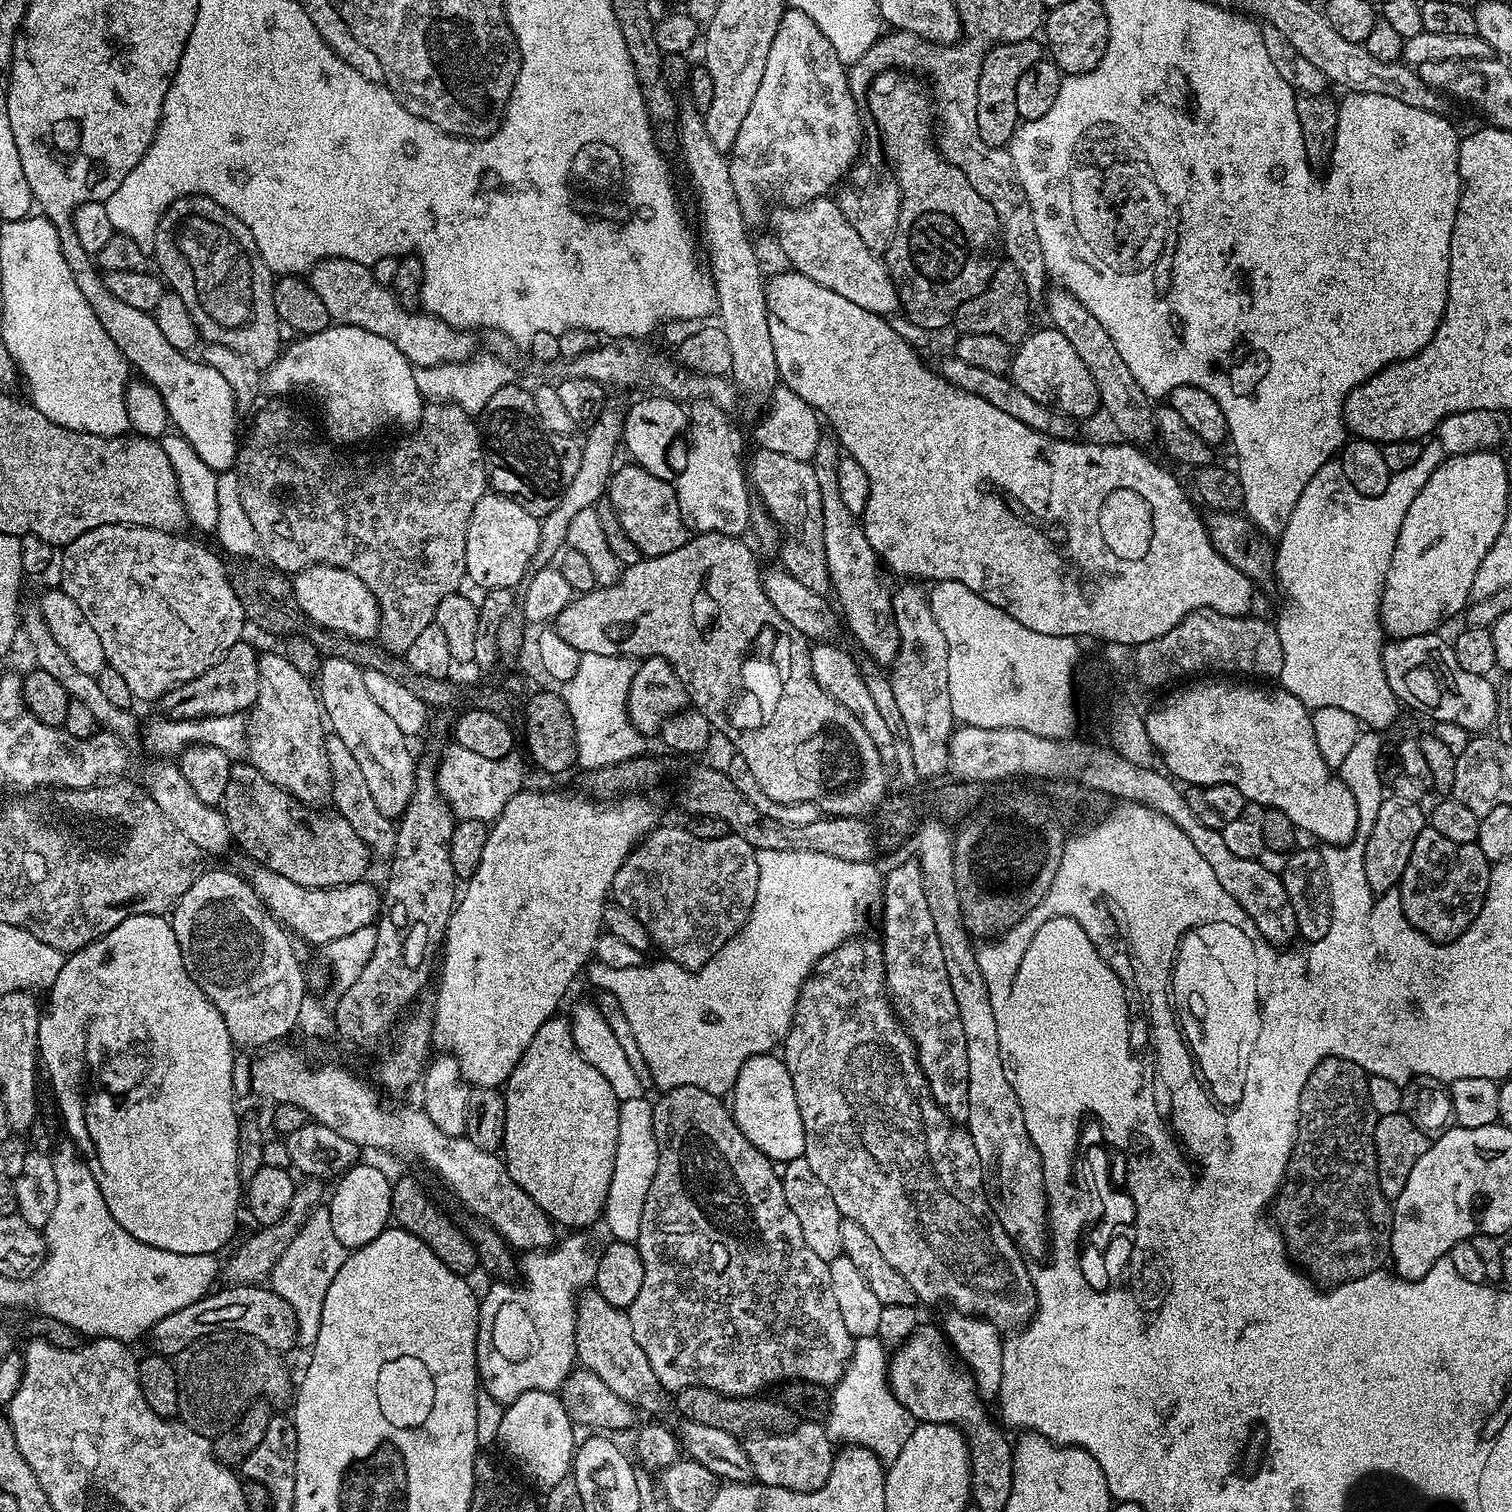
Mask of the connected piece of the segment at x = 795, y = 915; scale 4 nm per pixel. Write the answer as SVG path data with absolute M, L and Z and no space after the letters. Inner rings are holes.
M759 850L756 853L758 862L758 890L754 898L754 906L750 910L748 920L727 940L724 945L710 958L710 962L703 968L689 970L681 967L672 960L659 958L653 964L642 962L638 966L630 966L630 978L624 978L624 970L614 970L614 966L602 966L595 962L589 963L586 968L588 980L600 992L609 992L618 998L622 1013L630 1022L631 1033L637 1039L638 1049L646 1060L646 1066L650 1068L650 1074L658 1082L661 1089L667 1090L678 1086L698 1086L698 1090L714 1092L724 1098L731 1093L738 1070L749 1060L751 1056L757 1056L763 1052L772 1052L783 1041L788 1033L788 1027L792 1025L792 1011L796 1009L796 999L800 993L800 987L804 985L804 979L812 973L813 968L821 957L830 950L843 944L845 940L851 940L857 935L860 928L860 919L864 916L864 907L868 904L868 896L881 891L882 872L875 868L872 862L846 862L842 858L830 858L830 854L818 854L817 852L795 852L794 850Z

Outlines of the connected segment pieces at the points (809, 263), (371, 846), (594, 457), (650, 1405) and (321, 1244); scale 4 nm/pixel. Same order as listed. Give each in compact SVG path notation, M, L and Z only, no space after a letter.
M817 198L799 206L781 207L776 216L776 240L780 243L780 252L789 260L797 272L814 278L818 286L850 298L862 310L877 312L885 318L900 308L896 296L896 287L888 273L888 265L877 253L871 252L858 238L858 232L840 212L839 203L832 198Z
M335 734L329 735L325 739L325 748L328 752L328 765L331 770L332 795L330 802L337 815L350 824L358 838L367 845L369 851L376 857L389 857L396 847L396 829L393 819L384 816L371 797L367 787L366 778L363 777L362 770L359 769L358 762L354 759L354 754L346 747L346 742L338 738Z
M606 410L596 419L596 423L587 429L587 432L588 437L582 440L580 465L578 466L578 474L574 474L574 482L570 482L566 494L562 494L562 502L558 502L558 506L554 506L554 510L550 510L550 514L540 520L540 541L538 542L538 550L532 559L533 565L551 565L555 552L565 547L567 528L575 514L595 505L607 493L608 482L612 479L614 465L617 463L617 461L615 462L616 447L619 449L622 444L623 415L619 411L616 413L612 410Z
M595 1290L581 1291L576 1297L576 1359L635 1409L660 1412L669 1407L670 1393L658 1382L650 1358L638 1346L627 1311L610 1306Z
M316 1206L305 1215L304 1223L272 1265L270 1287L289 1304L290 1310L296 1315L296 1335L301 1345L311 1346L316 1341L326 1290L334 1274L338 1274L345 1255L342 1242L338 1242L334 1234L334 1226L330 1226L327 1207Z

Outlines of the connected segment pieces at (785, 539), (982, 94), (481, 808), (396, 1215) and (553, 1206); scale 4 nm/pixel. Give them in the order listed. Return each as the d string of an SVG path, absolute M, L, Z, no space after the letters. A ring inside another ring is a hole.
M757 447L756 453L746 460L746 479L751 491L760 495L759 503L780 529L778 545L779 563L806 590L824 594L829 591L826 546L822 542L822 494L818 490L818 478L814 478L811 463L798 458L786 458L786 454L774 454L774 450Z
M1036 38L1005 40L1002 44L996 44L984 55L982 70L978 74L978 134L982 138L982 142L986 142L986 146L1002 148L1011 145L1012 135L1021 123L1018 114L1018 78L1022 78L1022 74L1026 74L1026 70L1030 70L1030 66L1034 66L1034 62L1042 59L1042 44L1039 39L1037 40Z
M455 742L441 756L438 756L436 769L436 784L444 796L444 801L452 810L457 821L482 820L491 822L497 820L510 798L525 787L524 764L516 754L494 758L482 758L466 750L466 746Z
M404 1176L398 1179L392 1186L392 1220L395 1227L404 1228L410 1234L414 1234L414 1238L418 1238L422 1242L426 1242L426 1246L430 1246L430 1250L434 1250L434 1254L438 1254L438 1258L442 1258L442 1262L446 1262L446 1266L450 1266L450 1270L454 1270L459 1276L467 1277L468 1272L472 1272L478 1268L478 1257L476 1254L476 1245L472 1243L467 1231L463 1227L459 1228L430 1197L424 1193L424 1188L416 1180Z
M553 1018L547 1020L534 1034L530 1046L522 1054L522 1058L516 1063L516 1068L506 1081L503 1089L504 1105L506 1106L506 1126L504 1127L504 1143L502 1145L502 1159L510 1172L511 1178L530 1196L534 1202L548 1216L548 1219L557 1225L565 1224L568 1230L584 1230L587 1224L592 1224L601 1219L606 1202L606 1194L610 1190L610 1178L614 1168L614 1154L618 1144L618 1122L620 1121L620 1101L617 1100L614 1090L610 1088L610 1083L606 1082L602 1074L586 1062L579 1053L576 1052L574 1038L571 1037L571 1024L567 1019Z

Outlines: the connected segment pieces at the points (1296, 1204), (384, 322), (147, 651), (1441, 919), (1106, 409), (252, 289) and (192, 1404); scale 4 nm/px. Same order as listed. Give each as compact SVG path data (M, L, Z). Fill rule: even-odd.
M1327 1056L1314 1066L1300 1095L1300 1117L1293 1123L1292 1141L1280 1180L1276 1180L1271 1195L1263 1198L1264 1209L1258 1214L1258 1219L1264 1220L1274 1252L1280 1256L1280 1264L1289 1270L1303 1269L1298 1282L1303 1282L1314 1298L1321 1292L1336 1290L1345 1277L1368 1272L1392 1254L1393 1205L1382 1194L1376 1173L1374 1130L1378 1117L1370 1106L1368 1077L1357 1064L1337 1056Z
M341 256L321 260L310 273L310 283L314 294L322 298L322 303L326 305L326 310L335 323L358 326L362 330L370 330L370 334L386 338L386 342L394 342L394 346L398 346L398 350L402 350L402 354L406 354L408 361L416 368L437 368L439 364L462 364L473 359L475 352L472 351L476 348L476 340L471 331L455 328L454 325L432 315L431 311L403 308L396 293L389 285L377 282L367 264L359 264Z
M107 524L98 526L94 530L86 530L86 534L74 538L74 542L70 542L63 549L64 557L61 560L59 557L58 560L58 568L60 564L59 591L74 598L78 610L82 610L82 614L86 614L86 622L90 622L90 626L94 626L94 630L98 633L98 642L102 642L107 667L118 670L118 674L122 674L126 686L130 686L132 695L137 701L159 701L160 697L166 695L170 689L178 688L188 680L198 678L206 670L213 668L235 644L241 643L243 637L240 635L244 632L244 624L246 625L244 607L238 594L232 589L229 569L224 569L223 562L210 549L203 548L202 545L195 544L192 540L183 540L184 538L180 534L153 528L140 528L136 524Z
M1430 826L1424 827L1422 834L1418 834L1414 842L1414 850L1410 850L1410 862L1406 862L1406 870L1398 885L1400 905L1405 918L1410 922L1410 926L1414 926L1437 944L1446 944L1450 940L1458 939L1482 910L1486 890L1490 886L1491 873L1492 864L1477 844L1450 842L1450 838L1438 834L1438 830Z
M1052 286L1046 292L1046 305L1048 304L1048 316L1051 327L1056 328L1062 334L1066 334L1066 342L1074 346L1078 358L1090 370L1094 378L1094 386L1098 386L1100 406L1103 415L1112 419L1112 424L1121 432L1123 439L1132 446L1144 446L1140 444L1153 443L1156 440L1156 418L1154 415L1153 401L1144 393L1142 386L1134 382L1134 374L1126 362L1122 362L1122 354L1118 354L1118 346L1114 346L1114 338L1106 334L1106 326L1082 306L1074 294L1070 294L1065 288Z
M209 196L178 198L155 223L156 237L152 240L151 248L154 264L160 267L159 275L166 281L167 287L177 292L182 302L186 302L186 310L190 310L201 337L209 344L230 346L230 350L238 350L238 354L253 360L257 368L267 369L282 351L280 319L274 310L274 273L266 266L266 262L262 262L254 234L250 234L250 230L246 230L246 226L242 226L242 222L234 218L232 212L218 206L218 202Z
M219 1330L212 1335L202 1336L174 1357L178 1394L176 1410L179 1419L195 1432L211 1437L229 1427L247 1406L266 1398L262 1396L278 1399L288 1388L288 1376L284 1373L284 1364L279 1358L281 1357L275 1351L263 1345L258 1338L247 1336L246 1333Z

